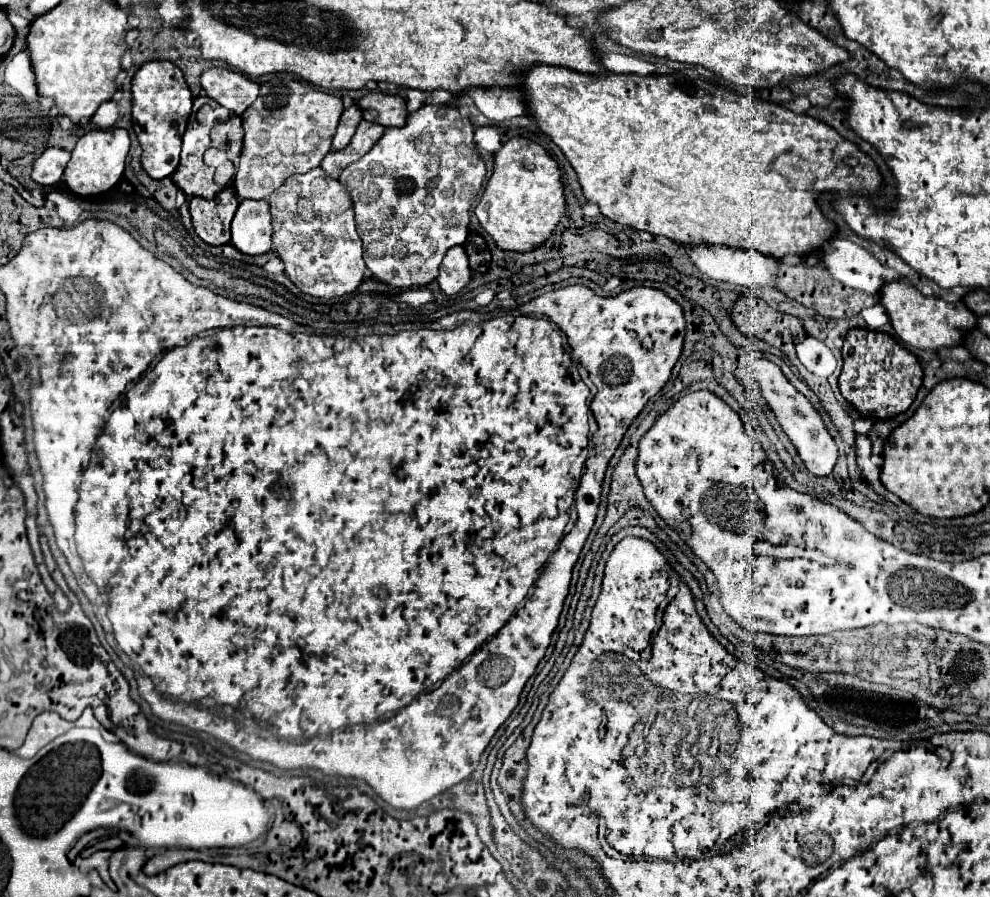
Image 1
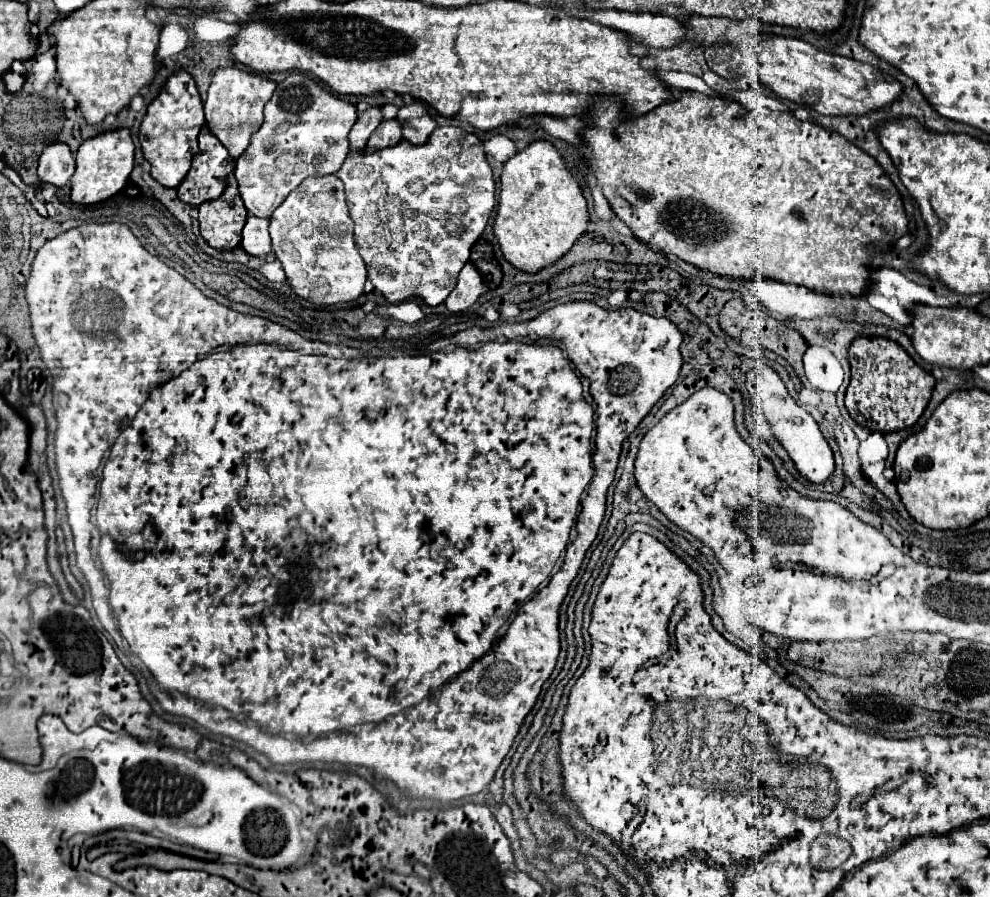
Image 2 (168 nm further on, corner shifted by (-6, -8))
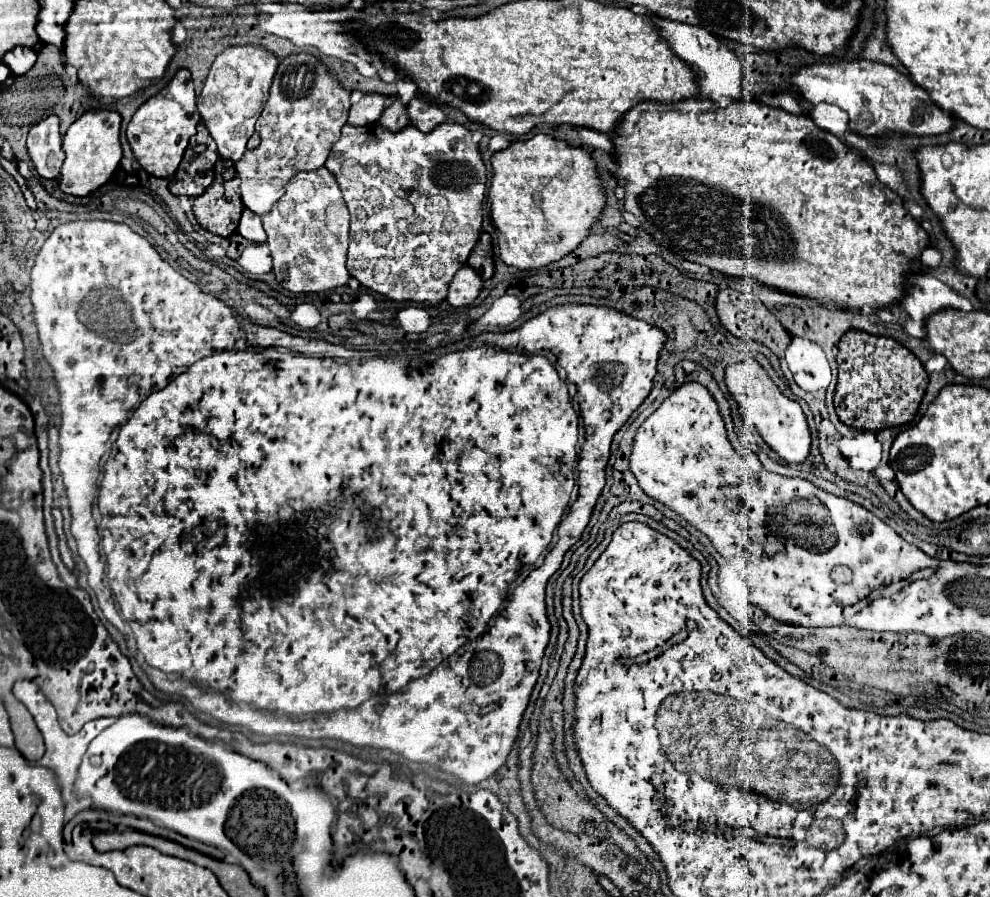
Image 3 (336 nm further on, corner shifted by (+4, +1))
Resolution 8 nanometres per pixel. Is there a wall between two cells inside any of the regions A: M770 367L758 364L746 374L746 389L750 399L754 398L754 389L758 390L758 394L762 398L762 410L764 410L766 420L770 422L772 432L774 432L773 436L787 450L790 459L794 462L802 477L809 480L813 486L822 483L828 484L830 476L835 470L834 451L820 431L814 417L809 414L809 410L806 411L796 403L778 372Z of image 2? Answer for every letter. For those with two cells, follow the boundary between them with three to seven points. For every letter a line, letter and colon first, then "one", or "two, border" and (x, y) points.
A: one

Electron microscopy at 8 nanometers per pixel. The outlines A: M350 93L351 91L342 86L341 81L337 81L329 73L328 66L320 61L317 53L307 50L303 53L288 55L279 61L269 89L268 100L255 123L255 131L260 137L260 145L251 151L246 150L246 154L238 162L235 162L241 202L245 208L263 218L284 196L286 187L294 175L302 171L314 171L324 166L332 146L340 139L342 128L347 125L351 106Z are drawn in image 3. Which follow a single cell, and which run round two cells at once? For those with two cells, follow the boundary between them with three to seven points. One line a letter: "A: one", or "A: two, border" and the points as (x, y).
A: one

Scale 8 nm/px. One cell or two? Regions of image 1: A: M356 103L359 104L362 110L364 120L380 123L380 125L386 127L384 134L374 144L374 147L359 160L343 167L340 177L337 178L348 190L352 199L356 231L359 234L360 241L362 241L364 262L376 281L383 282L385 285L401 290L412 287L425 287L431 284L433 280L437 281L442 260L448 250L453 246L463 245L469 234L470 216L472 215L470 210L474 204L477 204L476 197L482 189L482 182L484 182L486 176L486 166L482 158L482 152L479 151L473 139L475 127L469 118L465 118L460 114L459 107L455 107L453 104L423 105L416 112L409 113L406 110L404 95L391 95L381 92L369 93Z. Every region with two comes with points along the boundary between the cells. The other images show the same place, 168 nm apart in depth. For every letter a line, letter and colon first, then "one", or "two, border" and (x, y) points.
A: two, border (409, 113), (406, 123), (401, 127), (386, 127)

